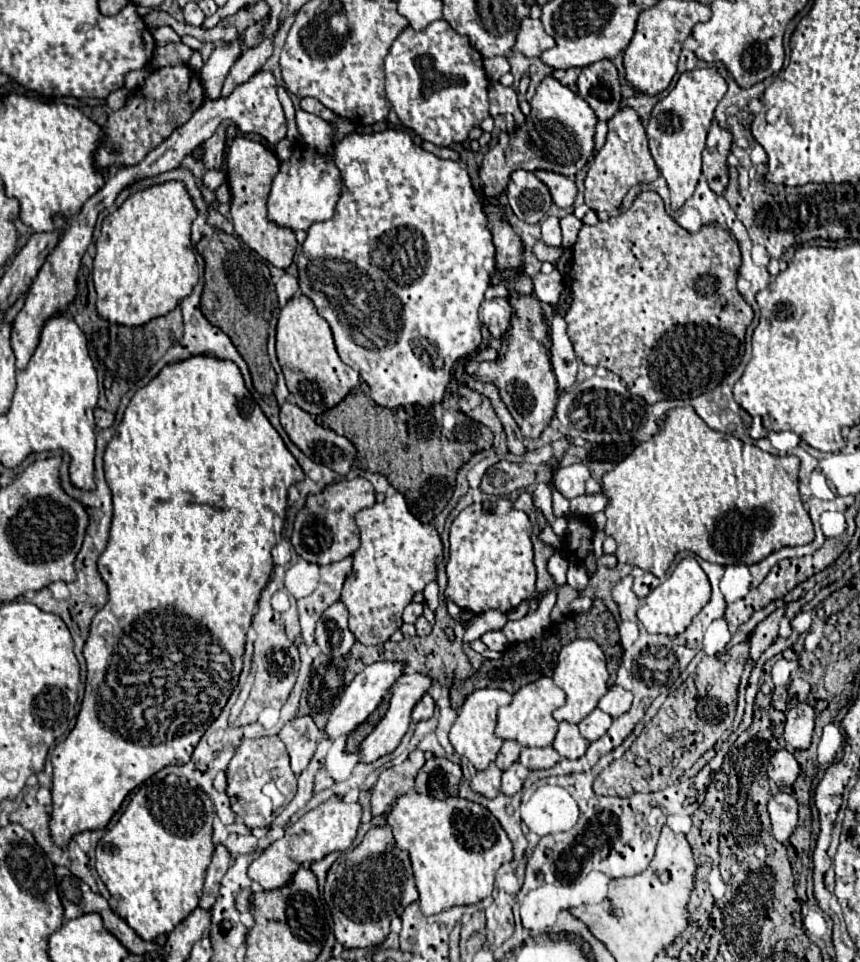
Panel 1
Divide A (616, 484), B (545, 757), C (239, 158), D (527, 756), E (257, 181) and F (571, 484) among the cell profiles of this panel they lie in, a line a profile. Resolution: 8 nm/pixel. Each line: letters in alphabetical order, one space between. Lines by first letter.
A
B D
C E
F

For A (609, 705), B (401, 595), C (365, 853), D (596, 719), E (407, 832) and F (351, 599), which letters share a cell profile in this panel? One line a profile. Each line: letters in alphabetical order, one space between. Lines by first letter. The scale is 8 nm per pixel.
A
B F
C
D
E

